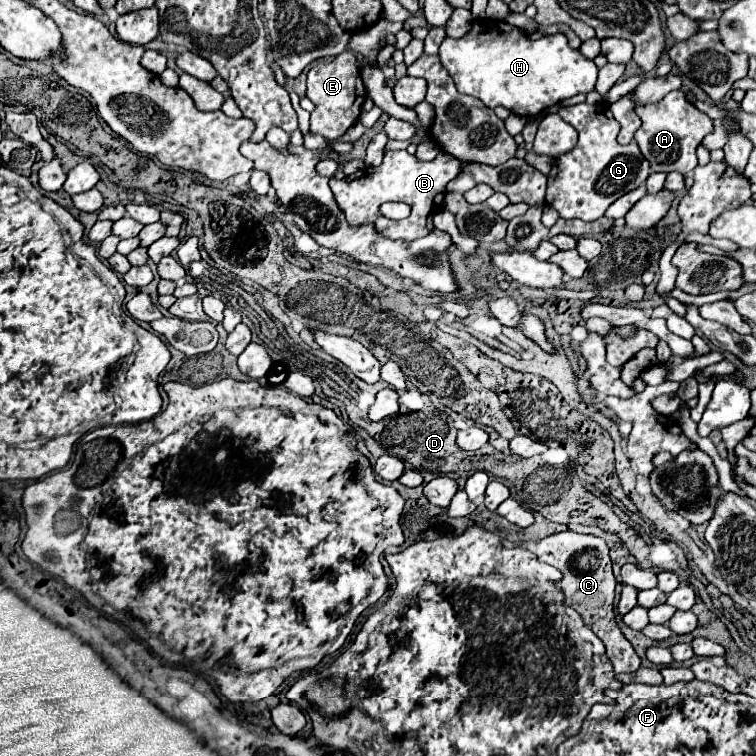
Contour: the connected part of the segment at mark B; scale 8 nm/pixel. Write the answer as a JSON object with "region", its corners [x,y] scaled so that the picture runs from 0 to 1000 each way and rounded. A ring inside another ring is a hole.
{"region":[[[509,200],[507,216],[499,221],[485,221],[478,234],[459,231],[454,237],[435,237],[435,245],[443,255],[443,266],[456,282],[459,292],[464,298],[480,298],[480,295],[496,295],[499,306],[504,311],[520,313],[520,316],[554,316],[567,311],[573,300],[573,287],[583,274],[587,274],[589,245],[604,234],[610,226],[610,216],[602,208],[594,208],[591,202],[581,202],[578,213],[560,216],[549,205],[541,205],[538,200]],[[509,266],[536,266],[544,271],[544,284],[533,292],[515,292],[501,282],[501,274]]]}

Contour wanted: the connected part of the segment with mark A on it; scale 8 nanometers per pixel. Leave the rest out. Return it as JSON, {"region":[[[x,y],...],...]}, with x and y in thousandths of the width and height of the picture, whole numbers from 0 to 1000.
{"region":[[[901,118],[882,123],[869,136],[843,139],[840,147],[851,160],[840,176],[840,187],[851,208],[861,216],[861,226],[877,226],[877,229],[898,226],[906,231],[922,221],[919,197],[930,187],[930,181],[943,173],[943,165],[938,155],[933,155],[933,149],[927,149],[917,136],[906,131],[906,123]]]}

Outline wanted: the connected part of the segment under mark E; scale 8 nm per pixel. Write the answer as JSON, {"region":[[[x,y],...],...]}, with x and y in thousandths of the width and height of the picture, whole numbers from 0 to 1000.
{"region":[[[456,67],[443,75],[437,83],[419,83],[417,89],[411,89],[409,99],[406,99],[406,128],[417,136],[417,147],[411,149],[411,173],[422,176],[433,184],[448,184],[451,179],[456,179],[456,173],[462,168],[470,165],[470,123],[480,123],[478,112],[470,112],[470,104],[478,104],[475,90],[472,89],[472,77],[466,67]]]}

